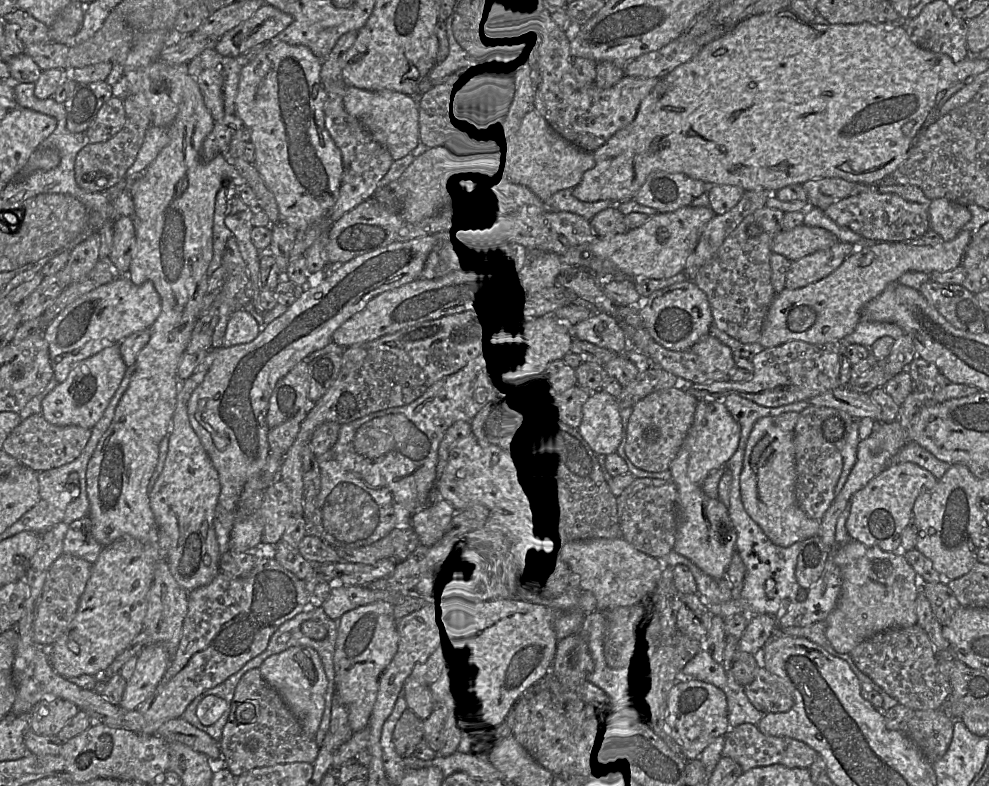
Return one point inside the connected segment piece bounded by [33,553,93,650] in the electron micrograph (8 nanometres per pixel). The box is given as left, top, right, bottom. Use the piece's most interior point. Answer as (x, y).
(66, 580)

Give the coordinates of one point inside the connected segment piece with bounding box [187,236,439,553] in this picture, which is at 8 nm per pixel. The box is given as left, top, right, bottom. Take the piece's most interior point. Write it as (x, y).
(228, 409)

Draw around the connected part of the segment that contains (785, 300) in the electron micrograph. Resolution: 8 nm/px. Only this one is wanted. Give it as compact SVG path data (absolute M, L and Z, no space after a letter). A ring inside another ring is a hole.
M961 230L950 241L937 245L911 242L863 244L825 278L797 289L783 289L775 295L762 328L759 343L764 348L798 340L810 344L839 341L851 334L861 319L863 307L908 271L946 272L958 267L972 239L972 232Z

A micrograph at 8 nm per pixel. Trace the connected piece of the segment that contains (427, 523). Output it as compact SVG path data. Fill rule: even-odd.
M441 500L412 517L412 528L423 546L433 546L450 530L456 509L448 501Z

